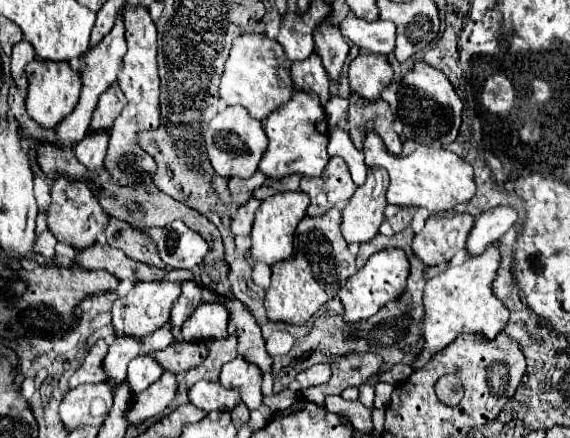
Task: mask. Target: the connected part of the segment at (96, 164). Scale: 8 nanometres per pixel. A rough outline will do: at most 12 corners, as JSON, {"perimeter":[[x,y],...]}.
{"perimeter":[[108,130],[88,134],[74,146],[78,160],[96,170],[108,146]]}

